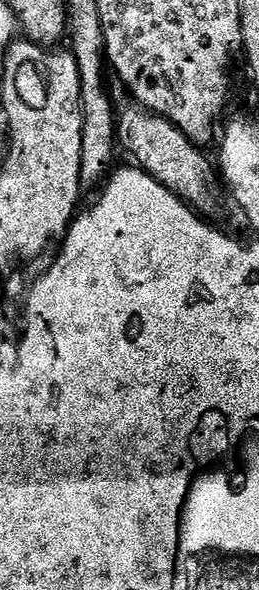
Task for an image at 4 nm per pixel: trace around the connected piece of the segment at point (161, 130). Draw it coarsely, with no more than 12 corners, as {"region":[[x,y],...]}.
{"region":[[132,100],[117,136],[138,167],[203,214],[221,198],[205,152]]}

